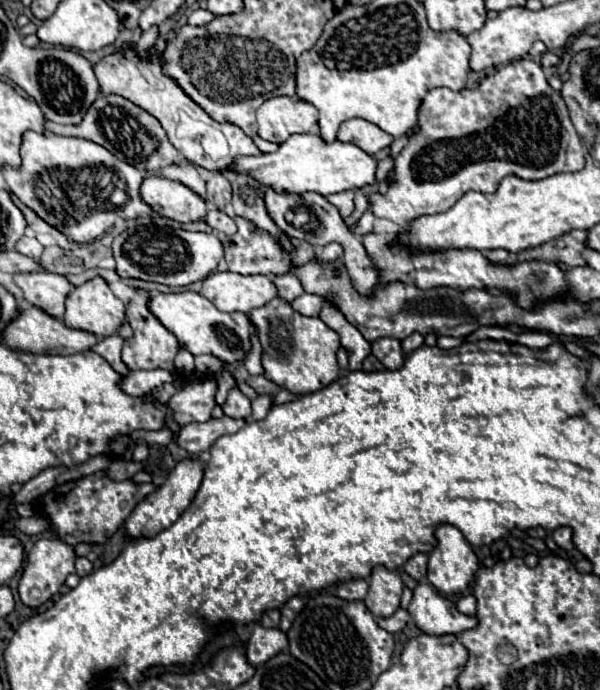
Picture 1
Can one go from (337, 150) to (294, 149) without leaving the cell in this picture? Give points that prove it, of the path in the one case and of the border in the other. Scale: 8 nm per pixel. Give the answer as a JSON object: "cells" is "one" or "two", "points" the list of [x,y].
{"cells":"one","points":[[315,156]]}

